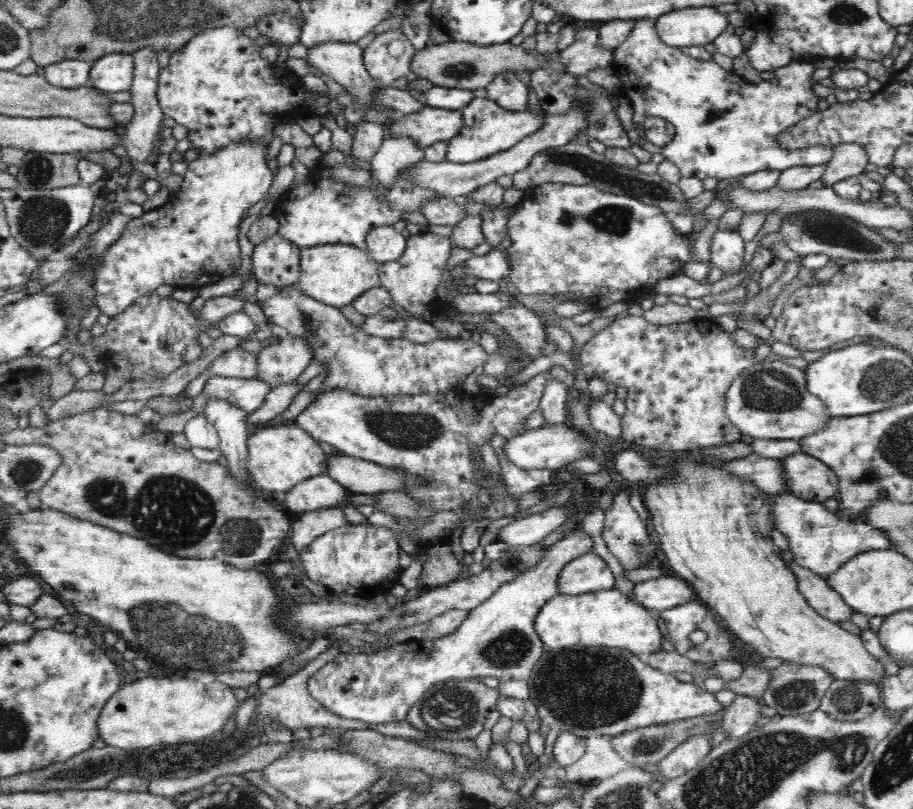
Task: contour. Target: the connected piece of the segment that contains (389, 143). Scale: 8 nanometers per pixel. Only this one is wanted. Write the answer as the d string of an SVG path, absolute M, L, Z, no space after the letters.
M388 136L373 157L369 172L384 188L388 188L394 184L400 170L422 160L425 160L424 149L418 148L409 136Z

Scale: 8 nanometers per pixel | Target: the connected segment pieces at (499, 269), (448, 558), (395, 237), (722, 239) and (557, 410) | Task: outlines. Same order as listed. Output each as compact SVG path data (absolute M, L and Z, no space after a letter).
M492 249L483 256L474 255L466 264L465 274L476 280L500 281L510 269L506 255L499 249Z
M448 542L434 543L427 551L421 578L431 588L445 585L457 578L461 565L452 554Z
M392 225L374 227L365 241L369 257L378 264L398 260L406 248L406 238Z
M718 230L710 244L711 263L723 273L738 270L744 262L744 244L738 230Z
M552 378L551 382L547 383L539 405L539 410L546 421L544 426L554 426L566 422L568 418L567 394L568 388L562 381Z

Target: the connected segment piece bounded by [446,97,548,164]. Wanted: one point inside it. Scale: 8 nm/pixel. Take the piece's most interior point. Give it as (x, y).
(487, 130)

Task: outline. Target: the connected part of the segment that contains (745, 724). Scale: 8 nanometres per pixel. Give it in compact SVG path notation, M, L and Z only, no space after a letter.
M738 694L732 704L726 708L720 730L726 732L727 740L742 738L755 728L756 721L760 717L760 702L752 696Z

